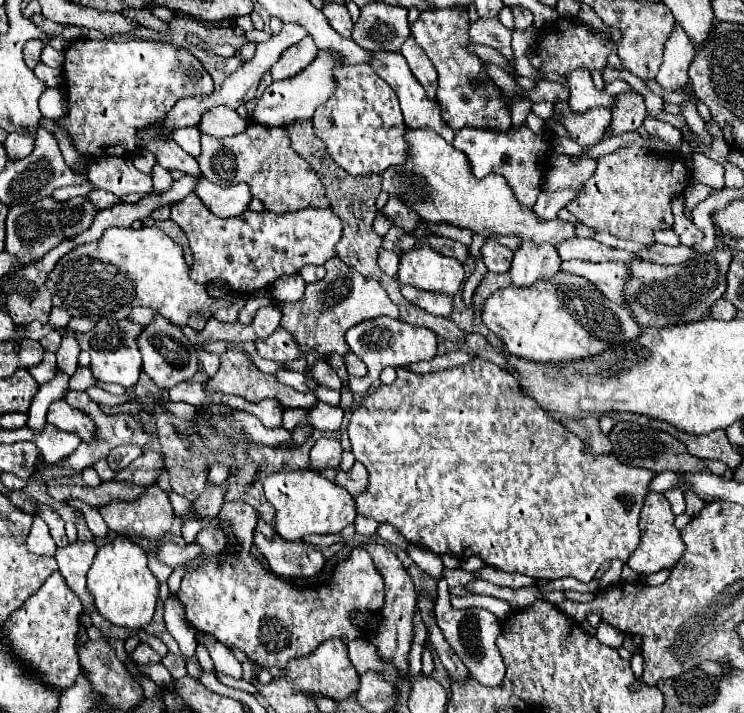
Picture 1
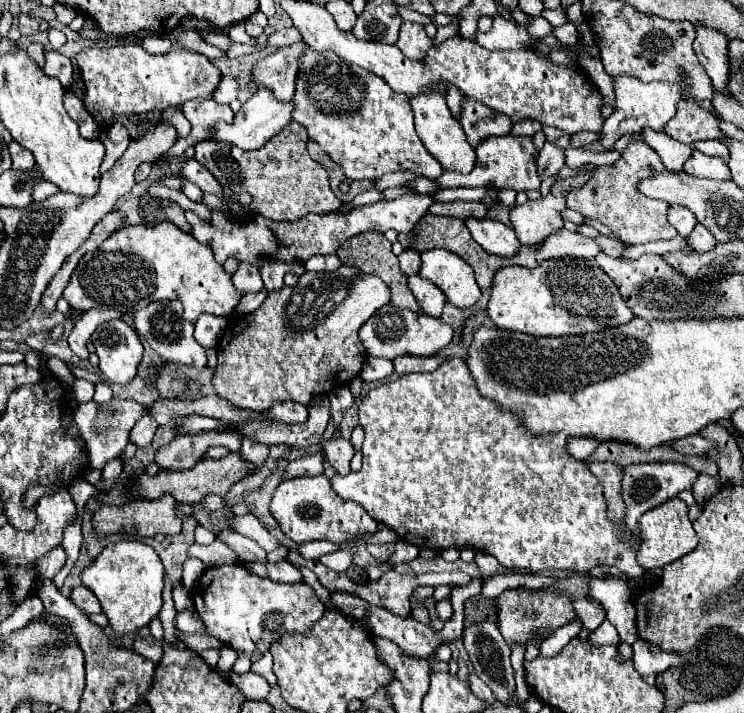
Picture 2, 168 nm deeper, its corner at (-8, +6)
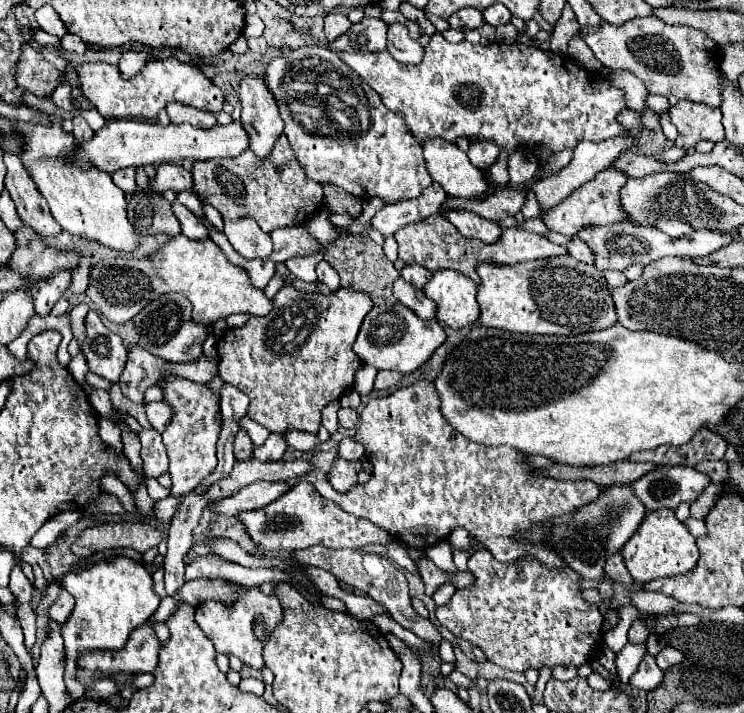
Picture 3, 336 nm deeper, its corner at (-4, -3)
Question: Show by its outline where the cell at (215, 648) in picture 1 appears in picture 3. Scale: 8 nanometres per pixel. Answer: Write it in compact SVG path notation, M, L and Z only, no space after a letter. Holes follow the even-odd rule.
M246 678L238 684L238 688L242 692L250 692L250 694L256 694L256 696L262 696L264 694L264 682L260 680L254 680L254 678Z

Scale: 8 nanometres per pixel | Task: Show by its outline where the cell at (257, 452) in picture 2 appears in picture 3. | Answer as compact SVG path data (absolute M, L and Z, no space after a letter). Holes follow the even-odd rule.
M270 434L268 440L264 442L264 446L254 448L254 458L262 460L262 462L272 462L272 460L280 460L284 450L288 448L284 434Z

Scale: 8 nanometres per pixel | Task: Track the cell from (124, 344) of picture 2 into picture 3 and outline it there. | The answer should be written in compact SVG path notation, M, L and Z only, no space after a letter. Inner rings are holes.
M90 310L86 316L86 340L82 342L82 354L88 362L90 372L110 380L118 382L124 366L126 366L126 348L122 344L122 338L110 332L102 320L100 312Z

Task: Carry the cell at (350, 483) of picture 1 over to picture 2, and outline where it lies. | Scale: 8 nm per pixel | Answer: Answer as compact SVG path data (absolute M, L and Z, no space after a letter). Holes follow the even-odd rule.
M328 439L322 441L324 453L326 453L326 461L330 461L330 465L336 469L338 475L346 475L350 473L350 459L354 455L354 447L348 439Z

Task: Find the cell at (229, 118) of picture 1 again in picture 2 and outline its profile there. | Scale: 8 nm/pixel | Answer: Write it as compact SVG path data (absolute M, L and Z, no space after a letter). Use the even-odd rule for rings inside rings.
M190 99L182 105L182 113L192 123L192 133L186 139L178 139L170 149L170 153L166 153L166 157L160 157L158 161L154 161L154 165L158 165L164 175L172 173L170 157L182 157L186 147L202 139L208 139L218 121L226 121L226 123L234 121L234 111L230 109L230 105L220 105L220 103L214 103L212 99Z

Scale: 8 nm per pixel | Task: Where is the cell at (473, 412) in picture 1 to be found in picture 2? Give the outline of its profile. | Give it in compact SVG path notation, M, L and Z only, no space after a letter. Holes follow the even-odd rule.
M448 359L446 363L442 363L436 371L432 373L410 373L410 375L402 375L392 383L384 383L376 389L372 389L368 395L364 395L358 403L358 417L360 417L360 425L364 429L364 463L362 469L358 473L348 473L346 477L334 475L332 477L332 485L334 491L342 497L342 499L350 499L354 503L360 503L368 515L384 525L388 525L390 529L394 529L404 541L416 545L418 549L432 549L432 551L444 551L450 547L474 547L476 551L488 553L492 557L496 557L504 567L508 569L530 569L532 573L538 571L560 571L560 569L574 569L574 571L592 571L598 565L610 565L620 569L630 581L638 581L646 575L646 571L638 565L636 561L636 551L640 545L640 537L638 537L638 519L642 517L642 513L646 513L648 509L654 509L656 505L668 501L670 497L676 497L682 489L690 489L694 479L698 477L698 471L682 465L682 463L640 463L640 465L628 465L624 469L624 479L622 479L622 501L626 505L626 513L620 521L612 521L608 517L608 501L602 493L602 485L600 481L590 473L588 465L584 461L574 459L566 445L568 445L568 437L562 437L558 433L540 433L540 435L532 435L526 433L522 429L522 417L518 417L516 413L510 413L508 409L502 409L498 405L494 405L494 401L490 399L482 399L482 395L478 393L478 387L474 385L474 377L470 377L470 369L466 365L466 359ZM630 531L632 539L626 539L624 533Z

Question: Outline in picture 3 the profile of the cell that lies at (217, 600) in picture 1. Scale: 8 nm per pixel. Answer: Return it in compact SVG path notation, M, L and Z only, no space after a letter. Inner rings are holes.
M250 588L242 592L242 598L234 606L222 606L220 602L204 602L196 608L196 624L204 630L204 634L214 642L216 652L234 654L246 666L262 670L262 648L270 638L272 630L282 620L282 606L276 594L266 596L258 588Z

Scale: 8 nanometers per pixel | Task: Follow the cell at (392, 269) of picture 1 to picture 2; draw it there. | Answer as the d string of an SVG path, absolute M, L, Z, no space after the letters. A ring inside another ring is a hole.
M404 249L400 255L400 269L404 275L414 275L418 273L418 267L420 267L420 253L414 251L414 249Z

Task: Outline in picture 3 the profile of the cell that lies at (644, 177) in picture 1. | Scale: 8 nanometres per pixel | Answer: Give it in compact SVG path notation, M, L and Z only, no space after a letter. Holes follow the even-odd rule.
M602 170L598 172L590 182L586 182L584 186L580 186L578 190L574 190L568 198L564 198L560 204L556 204L554 208L546 210L542 214L542 222L554 230L560 232L564 236L574 236L578 230L582 230L584 226L594 226L594 224L614 224L620 220L626 220L626 214L620 208L620 188L628 178L618 172L618 170Z

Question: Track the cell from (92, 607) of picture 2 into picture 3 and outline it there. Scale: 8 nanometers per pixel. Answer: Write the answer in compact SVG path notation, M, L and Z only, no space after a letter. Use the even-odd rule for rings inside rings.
M62 588L58 598L48 606L48 616L50 616L50 620L54 620L58 624L64 624L70 616L72 608L74 608L74 596L68 590Z

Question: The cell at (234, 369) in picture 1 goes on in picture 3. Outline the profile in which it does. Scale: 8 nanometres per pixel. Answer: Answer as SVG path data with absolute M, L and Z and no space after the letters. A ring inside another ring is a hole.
M284 286L274 296L274 308L268 316L250 318L242 328L232 328L218 340L218 356L222 360L222 366L218 364L218 376L250 398L248 418L270 432L282 434L288 430L302 430L316 434L320 428L322 408L352 388L354 374L362 366L362 360L352 352L352 344L372 306L374 304L366 294L346 288L326 296L302 294L292 286Z

